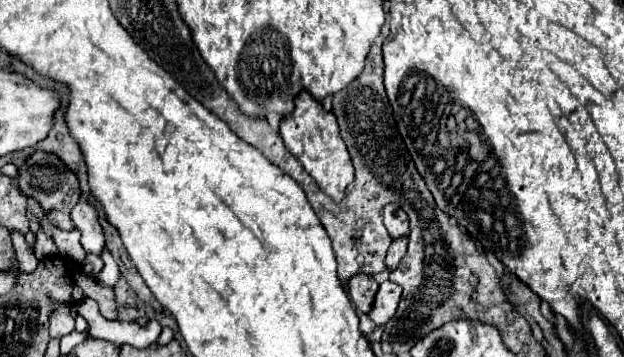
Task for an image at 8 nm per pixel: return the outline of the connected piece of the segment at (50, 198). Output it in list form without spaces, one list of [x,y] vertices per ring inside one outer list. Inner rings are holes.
[[[34,152],[18,168],[18,180],[16,182],[18,182],[18,188],[22,194],[26,194],[28,198],[32,196],[34,200],[40,202],[44,214],[50,218],[50,222],[54,226],[58,226],[60,230],[72,230],[74,228],[74,222],[70,220],[70,210],[76,206],[76,202],[80,198],[78,178],[74,176],[74,172],[70,168],[66,168],[66,164],[62,164],[62,160],[58,160],[58,156],[54,156],[50,152]]]

